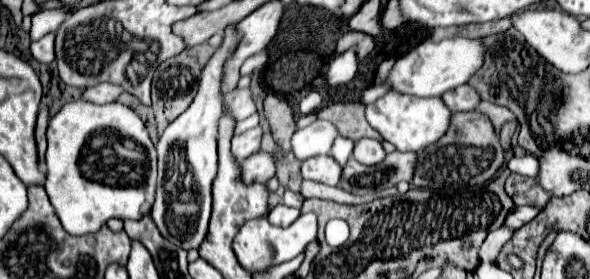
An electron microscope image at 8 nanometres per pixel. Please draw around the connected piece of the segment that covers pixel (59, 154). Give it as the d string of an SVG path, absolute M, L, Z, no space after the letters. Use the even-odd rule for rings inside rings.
M74 100L62 106L62 110L50 118L46 136L48 136L48 150L45 153L45 163L48 166L48 174L44 188L66 232L74 236L94 234L110 218L138 220L150 212L156 190L156 148L148 136L146 124L128 106L118 102L100 106L86 100ZM102 186L124 188L126 192L118 196L108 196L102 190Z

